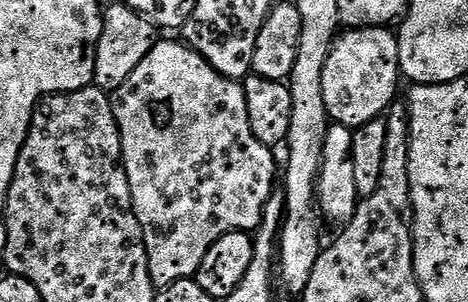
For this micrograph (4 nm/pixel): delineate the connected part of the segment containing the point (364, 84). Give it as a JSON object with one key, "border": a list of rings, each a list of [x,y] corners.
{"border":[[[390,28],[348,29],[335,38],[329,59],[325,63],[325,107],[328,118],[336,125],[345,125],[354,131],[365,123],[380,120],[397,100],[399,89],[399,38]]]}

